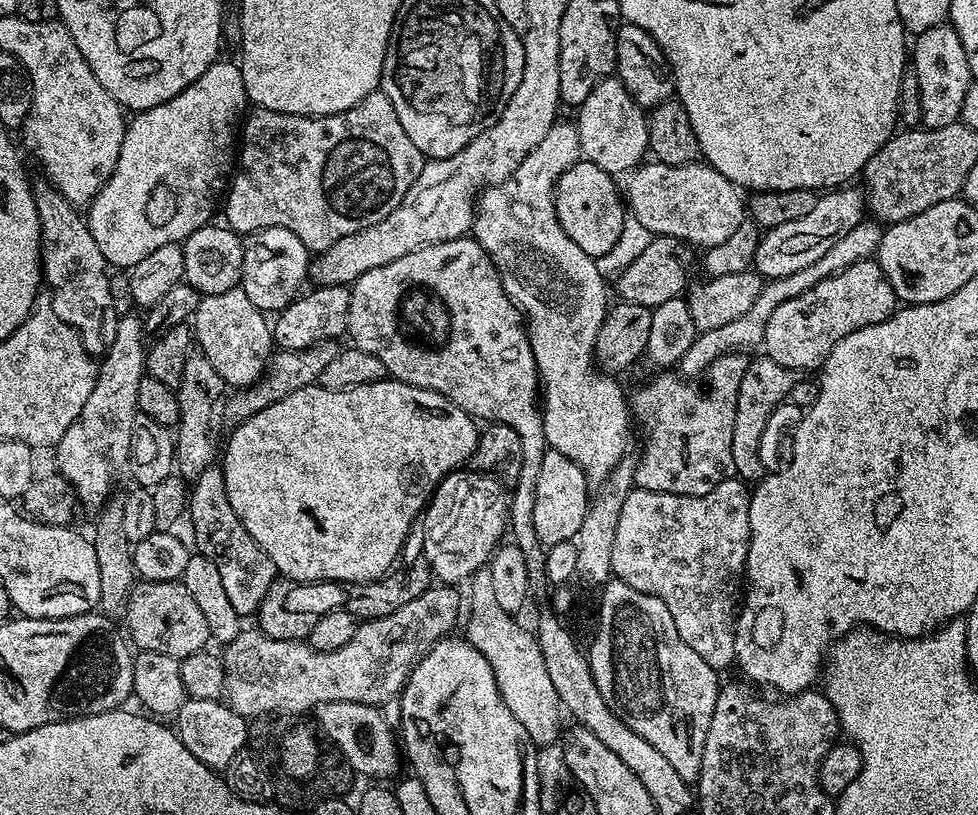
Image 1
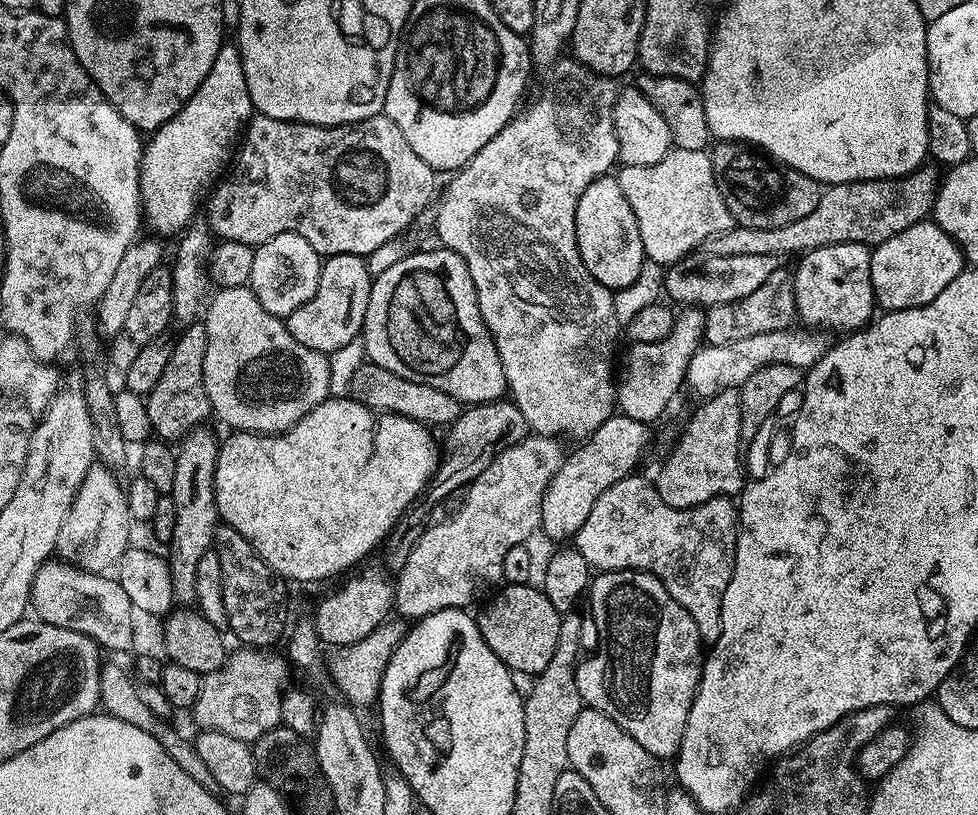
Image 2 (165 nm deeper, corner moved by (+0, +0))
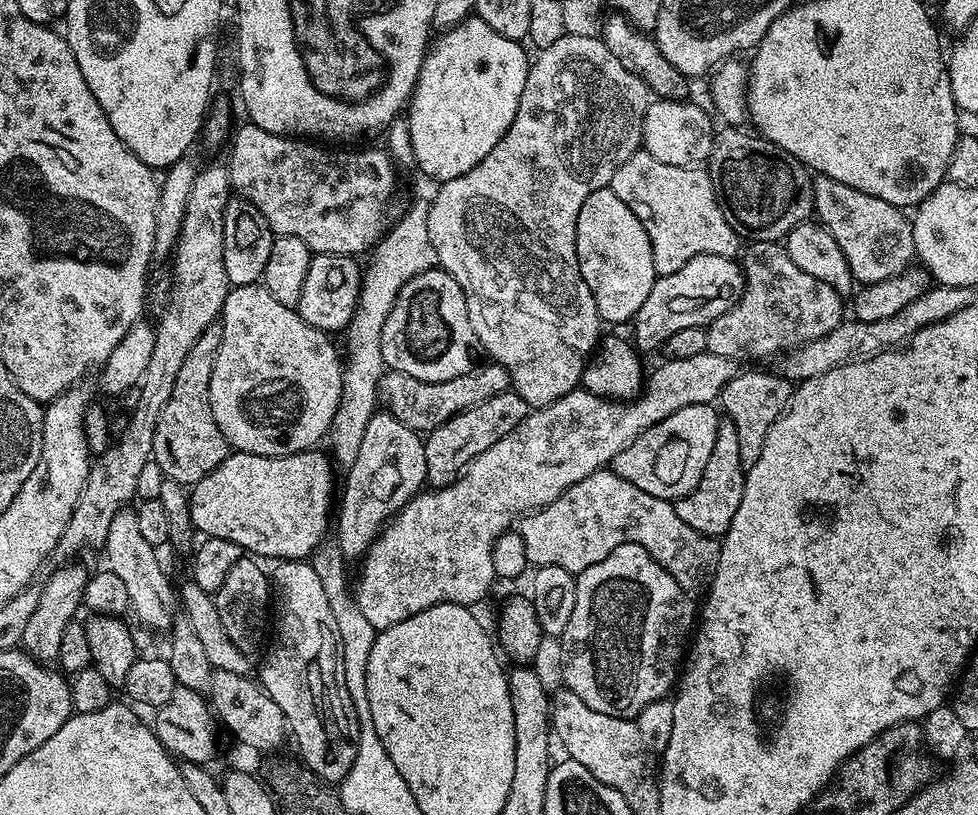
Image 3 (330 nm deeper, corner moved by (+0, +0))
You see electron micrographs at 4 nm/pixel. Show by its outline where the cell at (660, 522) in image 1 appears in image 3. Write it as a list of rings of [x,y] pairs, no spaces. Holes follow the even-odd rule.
[[[601,470],[582,478],[582,482],[574,482],[574,486],[567,488],[562,495],[554,498],[545,508],[539,508],[537,512],[529,512],[519,521],[518,531],[522,543],[526,548],[526,558],[532,566],[562,566],[562,570],[578,574],[594,562],[602,562],[610,550],[614,550],[623,544],[637,544],[658,562],[682,586],[682,590],[689,594],[703,593],[711,584],[714,574],[718,570],[718,558],[720,557],[720,540],[698,534],[678,518],[675,507],[669,501],[662,498],[654,498],[654,494],[646,494],[646,490],[638,490],[626,478],[618,478],[610,470]]]

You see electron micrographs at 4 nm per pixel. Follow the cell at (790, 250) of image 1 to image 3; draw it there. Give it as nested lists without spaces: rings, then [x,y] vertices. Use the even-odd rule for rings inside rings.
[[[698,254],[674,274],[657,275],[654,290],[642,302],[634,318],[634,344],[641,353],[659,349],[677,330],[686,326],[705,327],[717,320],[738,298],[744,289],[743,267],[731,256]]]

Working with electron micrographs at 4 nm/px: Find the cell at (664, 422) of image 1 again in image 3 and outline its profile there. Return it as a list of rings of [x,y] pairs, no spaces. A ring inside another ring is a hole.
[[[727,418],[721,419],[714,438],[714,450],[710,454],[710,462],[706,462],[706,470],[702,470],[698,486],[681,500],[675,501],[674,507],[678,518],[682,518],[686,526],[698,530],[698,534],[723,538],[730,530],[730,522],[734,522],[738,502],[742,502],[745,471],[738,458],[738,430],[734,430],[734,422],[730,422]]]

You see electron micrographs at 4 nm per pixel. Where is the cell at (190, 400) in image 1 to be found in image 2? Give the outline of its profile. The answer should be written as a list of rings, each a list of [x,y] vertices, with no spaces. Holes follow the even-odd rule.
[[[201,426],[193,428],[183,440],[179,441],[175,449],[174,486],[170,495],[174,502],[174,510],[178,510],[178,518],[174,521],[174,538],[167,549],[166,559],[172,579],[172,595],[175,603],[180,606],[188,606],[195,601],[194,581],[198,562],[202,554],[209,552],[212,547],[214,530],[218,523],[214,474],[220,446],[218,436],[216,440],[215,434],[208,429],[208,426]]]

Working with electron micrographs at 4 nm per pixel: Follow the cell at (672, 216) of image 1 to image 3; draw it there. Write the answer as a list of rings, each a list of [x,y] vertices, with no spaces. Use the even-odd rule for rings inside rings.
[[[637,150],[614,174],[612,192],[638,214],[650,238],[654,266],[659,275],[674,274],[698,254],[735,257],[742,240],[726,222],[712,180],[703,167],[683,168],[658,162],[649,152]]]

